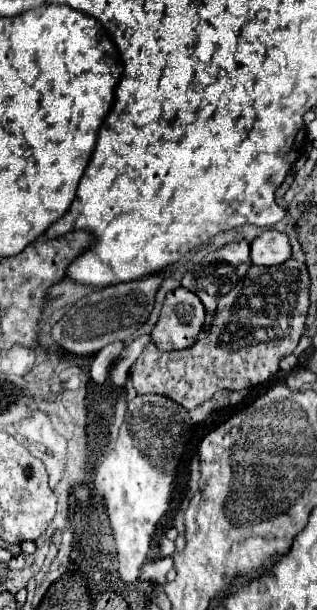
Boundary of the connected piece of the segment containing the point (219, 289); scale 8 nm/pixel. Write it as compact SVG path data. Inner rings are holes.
M232 241L212 253L208 253L198 265L194 265L192 269L188 269L182 279L180 279L180 285L188 291L192 291L194 295L200 297L200 301L204 303L206 311L214 311L216 305L218 305L218 299L220 295L226 295L240 279L242 275L248 271L248 267L252 265L250 261L250 245L248 241Z

